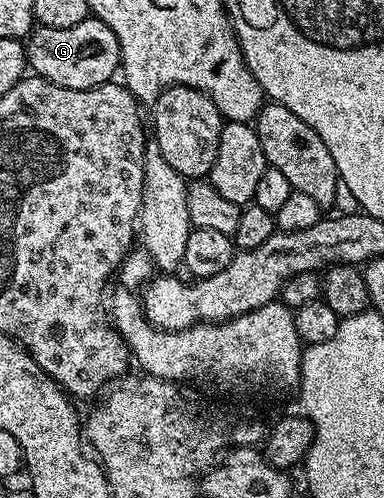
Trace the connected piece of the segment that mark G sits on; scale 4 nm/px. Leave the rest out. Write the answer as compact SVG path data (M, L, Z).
M90 16L82 20L82 24L74 24L74 28L50 28L49 26L37 25L26 39L28 51L28 66L33 75L45 78L48 82L58 84L62 88L74 88L85 90L95 86L103 86L106 82L113 81L112 74L121 69L120 45L114 36L114 32L101 18Z

